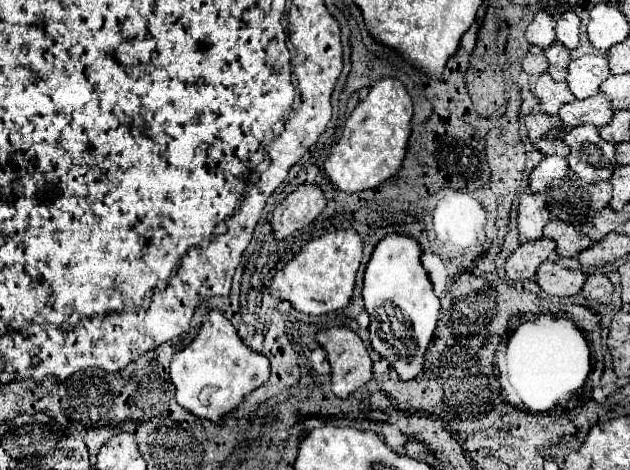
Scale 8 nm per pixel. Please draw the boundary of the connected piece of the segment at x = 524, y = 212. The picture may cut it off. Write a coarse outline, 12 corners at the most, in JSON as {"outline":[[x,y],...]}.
{"outline":[[543,194],[519,200],[519,232],[539,240],[551,220]]}

